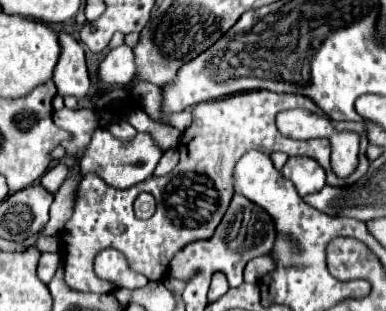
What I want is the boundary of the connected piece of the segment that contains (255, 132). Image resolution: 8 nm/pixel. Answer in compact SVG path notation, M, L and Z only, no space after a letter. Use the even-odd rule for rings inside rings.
M247 91L237 93L225 99L207 101L201 105L195 105L195 121L181 137L181 161L177 169L173 169L165 177L149 177L139 185L133 185L129 189L115 189L103 183L97 175L85 175L79 185L79 197L73 211L73 217L65 225L65 235L61 235L65 249L67 249L67 261L65 261L65 279L67 285L75 291L91 291L91 293L111 293L115 287L103 279L99 279L93 271L95 255L107 247L113 247L121 251L131 267L139 273L143 273L149 281L163 281L167 275L169 261L173 255L183 249L183 245L189 245L191 241L199 241L205 237L211 237L215 227L219 225L221 217L225 215L231 197L235 195L233 187L233 173L235 163L251 149L263 151L267 155L275 151L283 151L287 155L309 155L313 157L327 173L327 185L333 187L345 187L351 183L357 183L369 167L369 159L365 155L365 149L369 145L367 139L367 127L365 121L359 123L347 123L347 121L333 121L337 129L353 129L361 135L361 149L363 155L359 155L359 167L355 173L347 179L339 179L329 165L329 153L331 145L329 139L307 139L297 141L283 137L275 125L275 117L283 109L307 109L311 113L323 115L323 111L307 97L301 95L287 95L287 93L271 93L271 91ZM139 193L151 193L157 201L155 217L141 221L133 213L133 201Z

